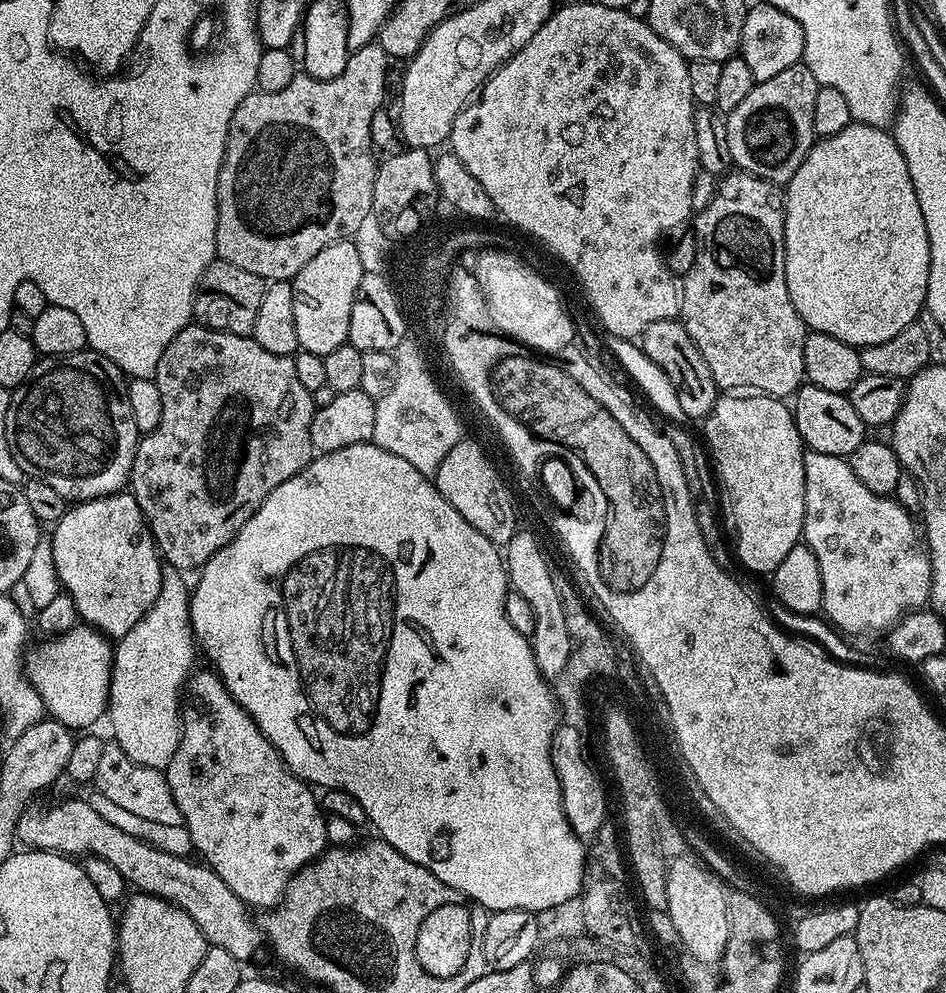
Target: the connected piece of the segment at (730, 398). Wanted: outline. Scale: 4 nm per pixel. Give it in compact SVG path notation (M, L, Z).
M724 394L717 399L716 405L710 410L710 414L704 417L702 427L704 427L704 440L708 443L709 450L712 451L710 460L714 465L715 475L718 477L719 487L722 489L723 503L724 500L728 503L728 512L732 515L732 528L736 531L736 556L750 571L771 574L778 566L778 562L782 562L782 558L786 558L786 554L790 554L790 550L794 550L794 546L801 543L804 531L804 495L806 494L806 486L804 485L804 453L806 449L804 441L801 440L798 434L798 426L796 425L796 419L792 417L791 407L783 399L774 396L765 396L763 394Z

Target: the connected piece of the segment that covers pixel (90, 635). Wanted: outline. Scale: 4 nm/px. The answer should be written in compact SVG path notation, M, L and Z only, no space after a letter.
M85 624L42 645L25 663L29 682L48 706L47 713L71 730L86 730L105 715L108 706L109 680L112 677L113 647L103 633Z

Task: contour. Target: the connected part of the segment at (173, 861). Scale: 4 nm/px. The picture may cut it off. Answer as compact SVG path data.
M87 799L60 800L57 804L52 804L49 808L42 809L41 812L26 811L17 824L16 835L21 841L24 839L28 843L25 845L32 850L59 852L69 858L84 858L87 856L106 858L106 862L110 862L110 866L115 866L122 874L125 882L131 887L133 884L133 889L136 892L149 892L152 896L168 900L170 903L186 910L194 919L194 922L198 923L198 928L202 930L202 934L208 940L209 945L226 950L235 960L241 962L251 961L255 954L252 948L263 945L263 931L257 921L255 924L252 920L249 907L237 898L237 895L230 890L226 882L219 878L216 872L208 865L197 861L194 861L194 863L192 862L193 859L175 856L165 852L165 850L156 849L154 846L147 844L146 841L140 841L136 837L131 837L130 834L123 833L113 823L106 822L88 804Z

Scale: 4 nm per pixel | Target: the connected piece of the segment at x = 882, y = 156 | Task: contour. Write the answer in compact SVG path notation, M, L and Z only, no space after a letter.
M853 122L838 130L838 134L817 139L806 154L802 166L794 170L794 178L788 180L783 197L786 290L790 290L790 302L794 302L794 310L798 310L811 331L830 334L830 338L838 338L838 342L846 342L859 350L866 346L878 346L878 342L887 342L894 338L894 334L902 334L906 326L917 323L919 316L916 315L925 311L928 299L930 238L926 234L926 218L922 218L922 206L918 206L918 194L914 190L906 158L902 158L902 150L898 150L896 137L891 131Z

